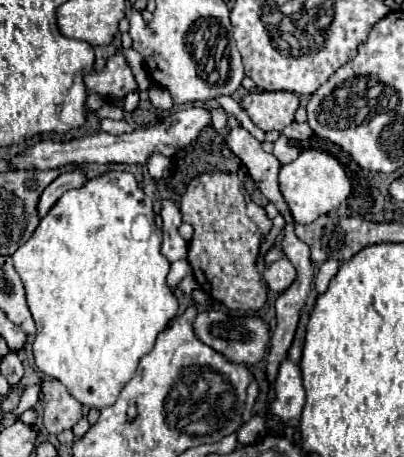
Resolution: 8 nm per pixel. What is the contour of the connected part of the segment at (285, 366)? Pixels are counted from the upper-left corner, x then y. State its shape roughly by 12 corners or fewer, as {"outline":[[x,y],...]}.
{"outline":[[282,361],[270,415],[286,423],[304,407],[300,367]]}

